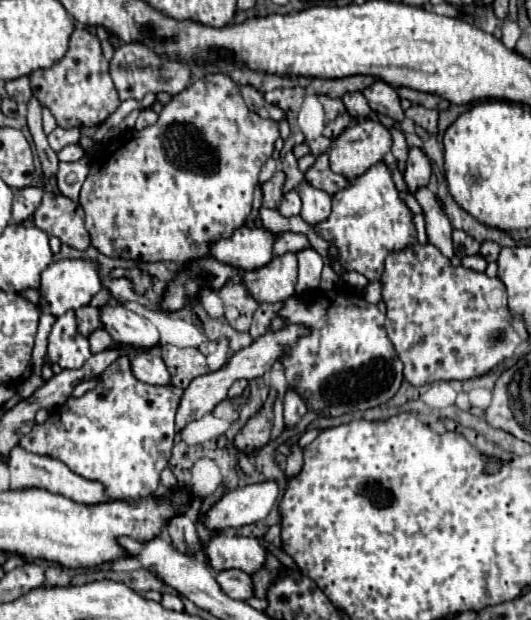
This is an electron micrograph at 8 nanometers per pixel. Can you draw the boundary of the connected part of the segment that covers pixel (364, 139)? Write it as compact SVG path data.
M354 122L330 146L330 168L352 180L378 164L390 146L390 132L380 122Z

